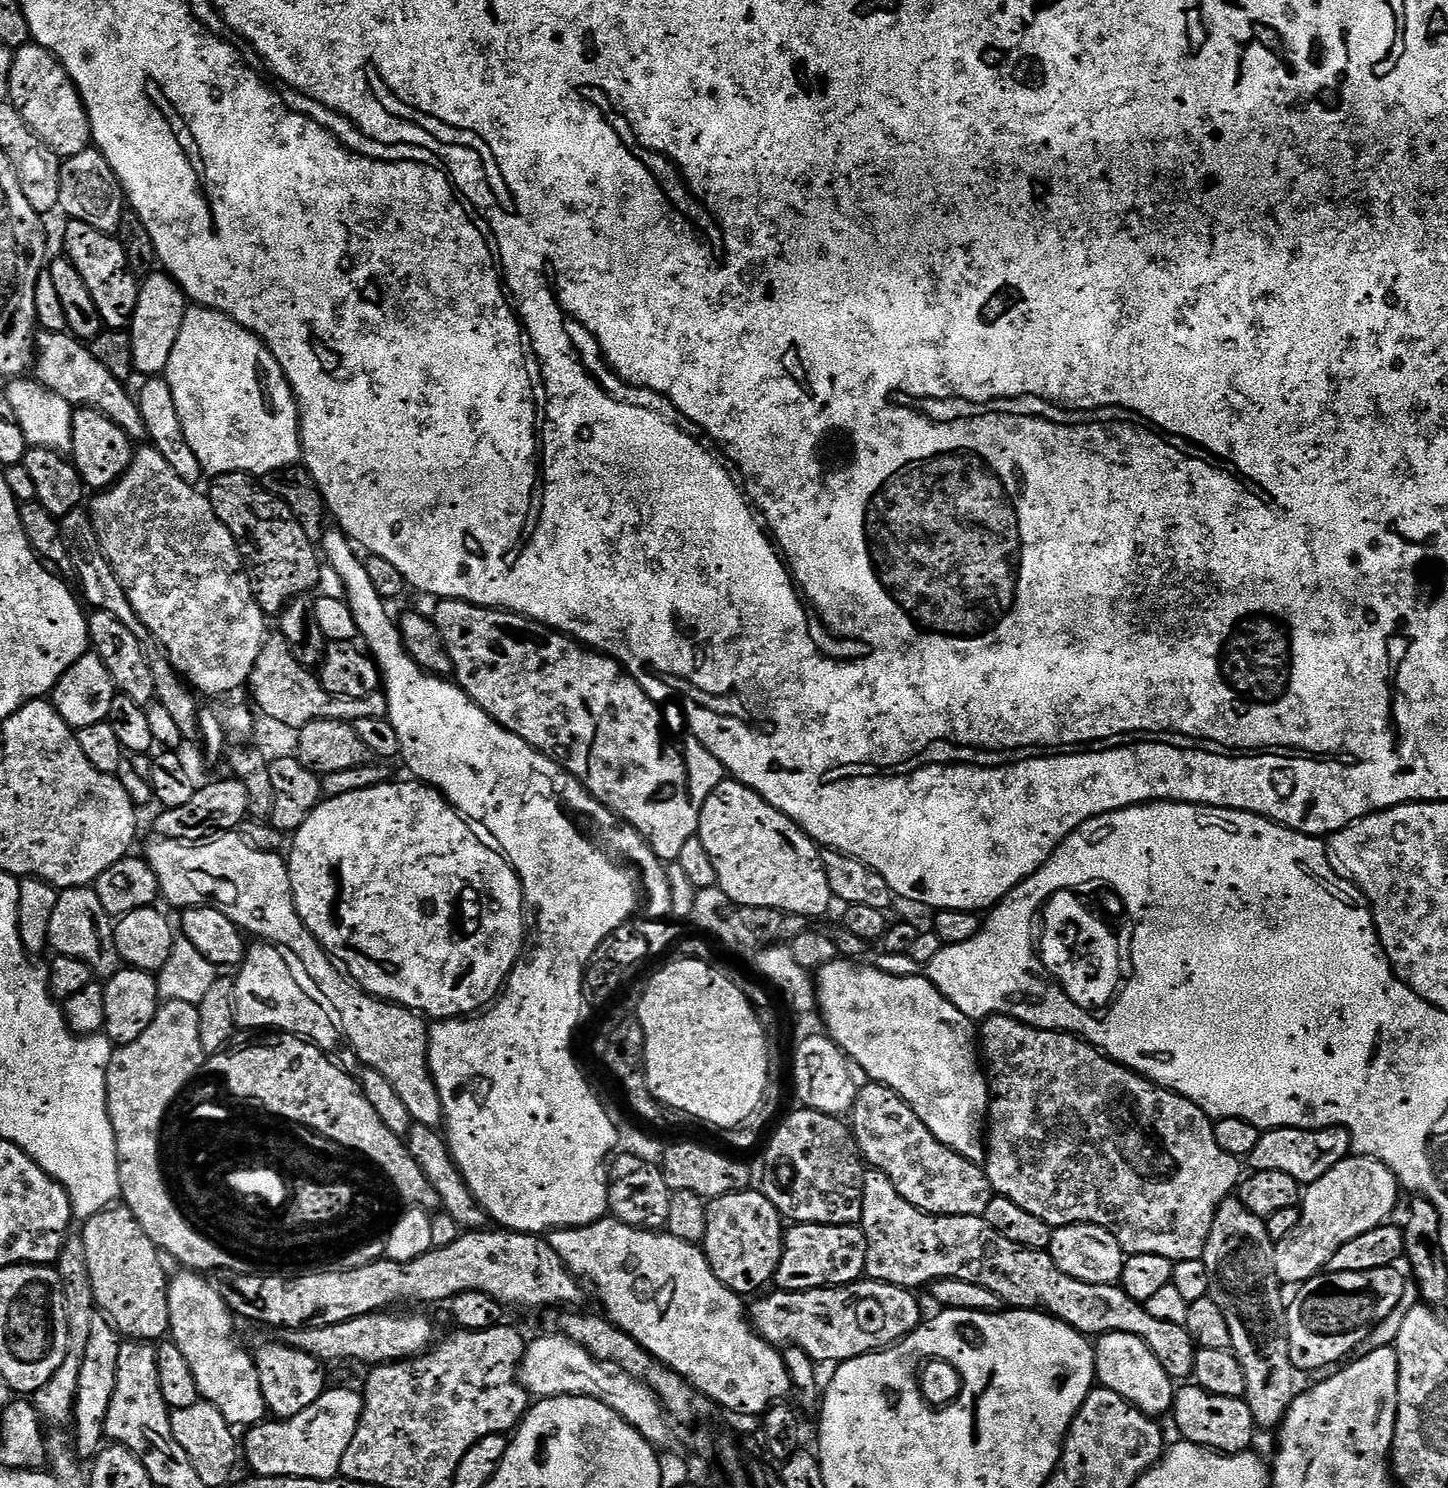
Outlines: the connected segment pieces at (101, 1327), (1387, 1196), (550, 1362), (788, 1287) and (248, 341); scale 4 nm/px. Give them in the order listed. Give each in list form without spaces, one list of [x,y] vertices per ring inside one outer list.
[[[97,1314],[97,1316],[94,1318],[94,1322],[90,1322],[90,1342],[88,1343],[88,1353],[86,1354],[86,1358],[84,1359],[84,1365],[82,1366],[82,1374],[80,1375],[80,1382],[78,1384],[78,1394],[76,1395],[76,1410],[74,1413],[74,1425],[76,1424],[76,1444],[74,1440],[74,1448],[75,1451],[79,1453],[81,1457],[95,1457],[97,1453],[99,1453],[101,1449],[105,1447],[106,1437],[104,1434],[104,1423],[106,1422],[106,1410],[110,1410],[110,1398],[114,1398],[114,1384],[116,1382],[116,1379],[118,1378],[118,1352],[120,1350],[121,1343],[122,1337],[120,1333],[117,1332],[116,1325],[113,1324],[107,1316],[103,1314]]]
[[[1349,1154],[1342,1162],[1338,1162],[1338,1166],[1334,1166],[1334,1170],[1330,1170],[1330,1174],[1322,1174],[1318,1182],[1307,1185],[1299,1205],[1298,1226],[1294,1226],[1290,1235],[1282,1238],[1276,1245],[1278,1278],[1285,1285],[1299,1286],[1312,1276],[1321,1275],[1327,1269],[1330,1258],[1334,1258],[1334,1254],[1338,1254],[1338,1250],[1346,1246],[1346,1242],[1358,1238],[1358,1234],[1366,1234],[1366,1230],[1374,1230],[1391,1217],[1388,1215],[1395,1210],[1399,1196],[1402,1196],[1400,1183],[1382,1161],[1372,1156]]]
[[[559,1334],[540,1336],[529,1343],[524,1351],[524,1363],[520,1366],[519,1379],[533,1397],[589,1396],[610,1406],[630,1426],[638,1430],[654,1446],[664,1446],[668,1440],[669,1417],[655,1392],[646,1387],[643,1380],[626,1374],[618,1364],[605,1364],[595,1360],[582,1346]]]
[[[792,1224],[784,1233],[784,1253],[774,1277],[774,1284],[782,1292],[809,1292],[815,1288],[838,1288],[846,1284],[854,1284],[865,1275],[866,1238],[863,1228],[854,1224]]]
[[[199,306],[185,311],[178,342],[174,342],[174,350],[170,350],[166,379],[170,390],[174,390],[174,406],[178,406],[178,418],[182,418],[182,434],[186,434],[190,450],[194,450],[209,477],[246,472],[263,478],[269,472],[301,463],[300,409],[296,407],[296,398],[284,377],[282,366],[278,366],[274,354],[270,354],[263,340],[226,314]]]

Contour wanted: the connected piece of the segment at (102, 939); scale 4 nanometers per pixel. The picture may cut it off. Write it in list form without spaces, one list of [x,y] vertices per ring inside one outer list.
[[[65,888],[60,892],[58,906],[54,906],[54,914],[50,918],[50,938],[48,947],[57,956],[69,956],[86,962],[97,977],[107,978],[120,971],[122,961],[114,934],[116,925],[113,917],[106,914],[102,902],[98,902],[98,894],[91,888]]]

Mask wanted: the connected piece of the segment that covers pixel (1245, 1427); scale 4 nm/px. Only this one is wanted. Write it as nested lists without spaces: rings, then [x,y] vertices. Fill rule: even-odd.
[[[1199,1386],[1181,1387],[1176,1393],[1170,1412],[1171,1415],[1176,1415],[1176,1428],[1184,1435],[1181,1437],[1187,1443],[1197,1444],[1199,1448],[1222,1452],[1229,1456],[1249,1451],[1253,1447],[1252,1439],[1258,1435],[1256,1420],[1252,1417],[1247,1400],[1222,1398],[1218,1394],[1210,1394]]]

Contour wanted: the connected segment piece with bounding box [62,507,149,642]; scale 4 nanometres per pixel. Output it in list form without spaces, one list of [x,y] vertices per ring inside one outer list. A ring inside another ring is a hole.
[[[78,507],[62,517],[62,527],[64,537],[68,539],[68,552],[72,556],[71,571],[76,571],[76,576],[80,579],[79,591],[82,593],[83,603],[89,609],[118,618],[118,622],[122,622],[122,626],[126,626],[126,630],[130,630],[134,638],[138,638],[141,642],[147,641],[149,634],[146,626],[138,618],[138,614],[134,614],[134,606],[130,606],[130,598],[126,598],[126,590],[122,590],[122,582],[118,582],[110,566],[102,550],[102,542],[98,542],[98,534],[92,525],[91,515],[83,507]]]

